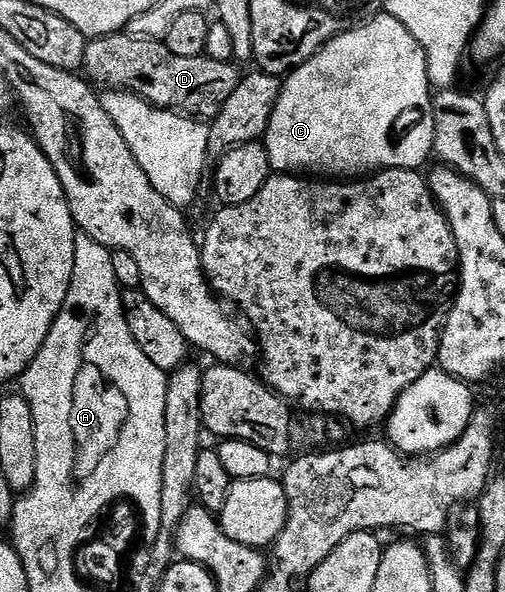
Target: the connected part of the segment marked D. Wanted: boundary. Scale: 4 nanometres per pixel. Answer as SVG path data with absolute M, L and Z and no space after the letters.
M125 33L101 35L98 39L89 40L82 65L85 74L95 84L103 83L103 88L131 91L154 107L163 107L165 111L176 111L202 121L213 120L224 101L236 93L240 78L240 71L234 68L233 62L216 61L207 54L176 57L165 42Z

